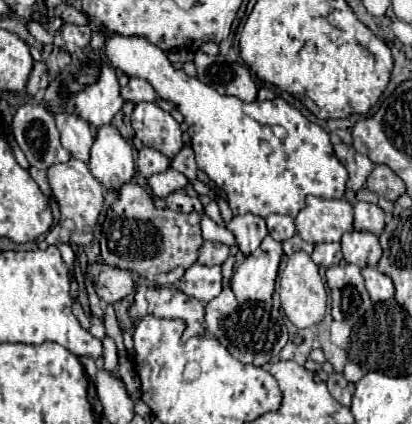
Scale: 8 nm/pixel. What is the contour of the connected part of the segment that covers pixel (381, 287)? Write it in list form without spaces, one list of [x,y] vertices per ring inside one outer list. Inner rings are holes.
[[[365,267],[361,273],[365,277],[365,287],[367,287],[373,303],[389,301],[393,297],[393,293],[395,293],[393,281],[387,275],[379,273],[375,267]]]

